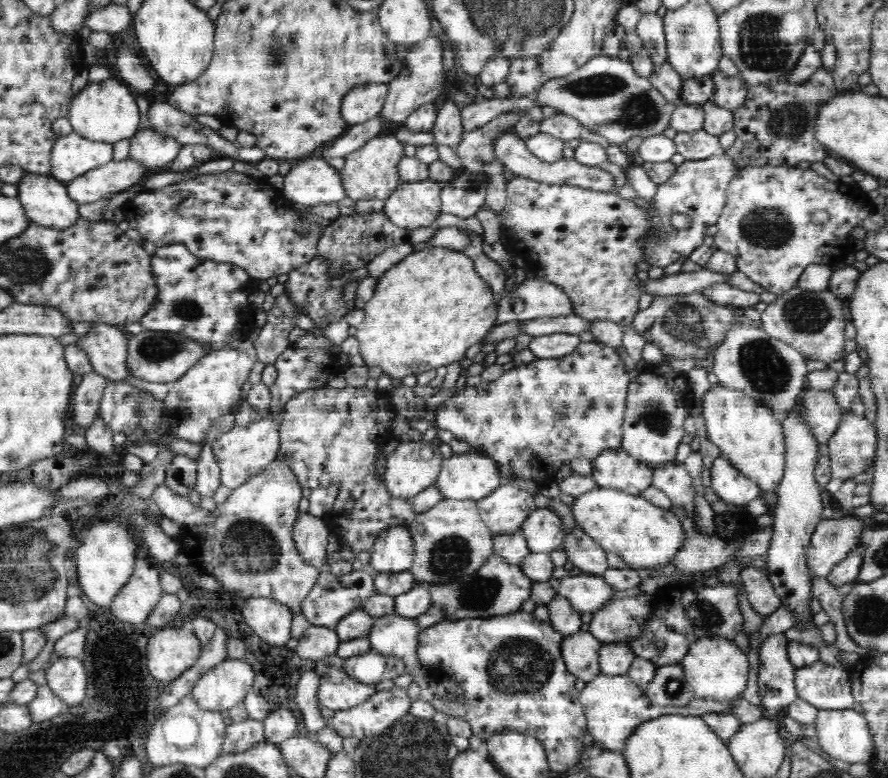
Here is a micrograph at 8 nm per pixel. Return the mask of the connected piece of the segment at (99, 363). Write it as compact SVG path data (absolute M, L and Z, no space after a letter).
M95 323L88 333L79 337L76 345L86 351L94 371L110 381L122 381L130 375L126 365L128 340L125 330Z

